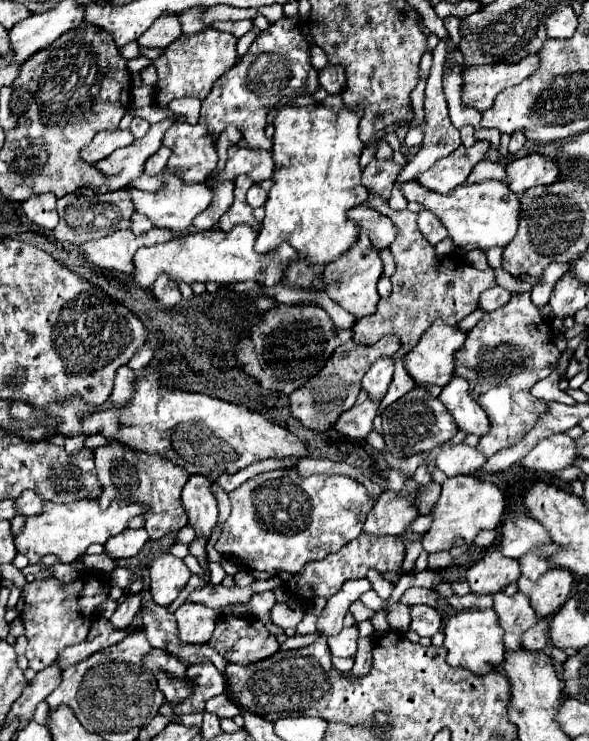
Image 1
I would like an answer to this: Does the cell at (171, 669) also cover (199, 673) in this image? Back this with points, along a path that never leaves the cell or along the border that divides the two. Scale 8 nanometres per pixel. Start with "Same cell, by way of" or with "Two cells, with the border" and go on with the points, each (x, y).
Two cells, with the border (165, 702), (170, 702), (173, 704), (181, 703), (182, 701), (188, 699), (188, 697), (194, 692), (195, 683), (186, 675), (187, 665)

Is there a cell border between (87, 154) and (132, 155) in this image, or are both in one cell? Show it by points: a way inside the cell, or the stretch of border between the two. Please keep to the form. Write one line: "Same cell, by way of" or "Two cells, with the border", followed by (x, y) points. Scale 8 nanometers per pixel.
Two cells, with the border (95, 164), (103, 158), (109, 157), (116, 149), (131, 145), (135, 139)

